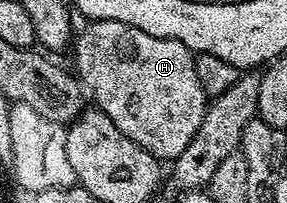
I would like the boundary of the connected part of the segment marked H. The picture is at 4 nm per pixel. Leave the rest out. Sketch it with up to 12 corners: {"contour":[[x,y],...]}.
{"contour":[[91,21],[74,72],[163,163],[209,98],[185,43]]}

